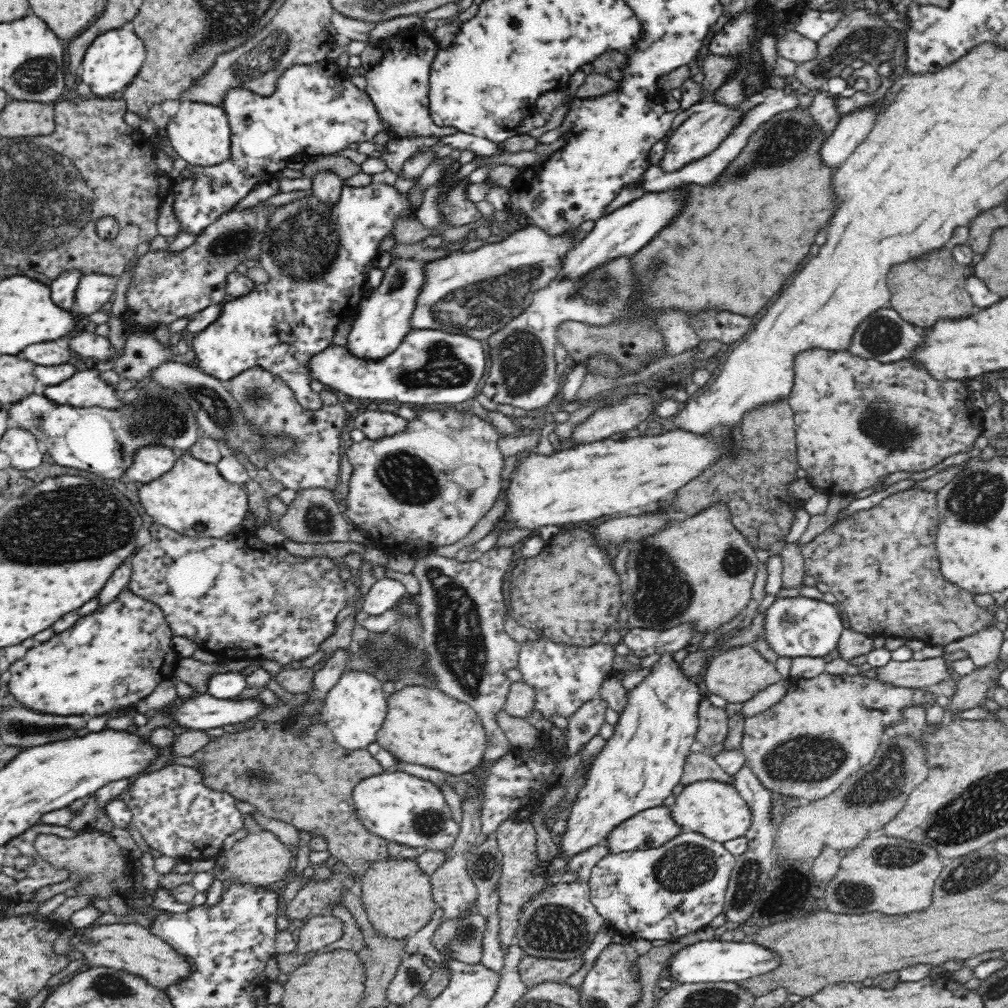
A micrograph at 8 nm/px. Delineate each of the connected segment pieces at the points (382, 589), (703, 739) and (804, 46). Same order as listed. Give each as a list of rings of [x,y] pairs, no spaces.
[[[385,577],[376,582],[363,602],[363,611],[372,616],[381,615],[395,606],[398,600],[404,598],[405,585],[398,579]]]
[[[708,698],[698,704],[698,733],[696,742],[705,747],[714,746],[727,738],[728,716],[725,707],[716,707]]]
[[[790,20],[790,23],[781,22],[787,33],[781,37],[776,36],[778,55],[792,62],[802,63],[810,62],[818,56],[818,44],[798,33],[794,28],[796,20]]]

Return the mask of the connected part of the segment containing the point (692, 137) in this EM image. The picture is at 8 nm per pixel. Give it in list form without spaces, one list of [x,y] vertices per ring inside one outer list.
[[[699,101],[696,105],[700,105],[702,110],[692,114],[676,130],[673,130],[673,133],[670,133],[666,139],[665,152],[659,165],[664,172],[674,172],[674,170],[680,170],[680,168],[682,168],[682,166],[686,166],[686,164],[690,164],[690,162],[694,160],[700,160],[704,158],[704,156],[708,156],[710,152],[716,150],[716,148],[720,146],[720,143],[732,132],[734,127],[738,126],[738,124],[742,122],[744,117],[744,113],[742,113],[740,109],[720,105],[715,101]]]

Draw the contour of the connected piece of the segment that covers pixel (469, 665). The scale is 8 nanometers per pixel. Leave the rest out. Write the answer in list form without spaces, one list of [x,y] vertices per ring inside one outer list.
[[[510,546],[492,547],[480,558],[470,562],[459,562],[455,558],[429,551],[415,557],[416,562],[411,571],[412,575],[416,575],[420,581],[421,590],[417,600],[424,652],[428,652],[428,670],[436,678],[436,686],[442,692],[458,698],[460,702],[470,704],[476,710],[486,732],[482,766],[476,769],[478,775],[485,771],[487,762],[497,761],[502,755],[508,754],[512,748],[511,742],[496,722],[496,715],[504,709],[510,685],[513,683],[512,678],[508,676],[508,670],[517,668],[518,654],[520,654],[520,643],[510,638],[506,632],[506,604],[502,592],[504,576],[512,566],[512,556],[514,551]]]

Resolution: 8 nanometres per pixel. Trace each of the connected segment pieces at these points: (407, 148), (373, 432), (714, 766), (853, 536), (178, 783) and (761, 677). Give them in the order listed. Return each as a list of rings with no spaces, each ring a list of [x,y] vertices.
[[[393,136],[385,144],[384,152],[381,152],[381,158],[384,160],[387,169],[398,174],[403,167],[404,162],[420,152],[421,148],[431,145],[440,145],[438,137],[415,137],[408,138]]]
[[[368,410],[358,416],[350,418],[350,427],[362,430],[365,438],[378,440],[384,437],[398,434],[405,429],[407,420],[397,414],[390,412],[378,412],[378,410]]]
[[[690,752],[684,764],[681,783],[689,785],[700,780],[718,780],[734,785],[733,776],[726,773],[712,756],[702,752]]]
[[[909,489],[892,494],[869,510],[860,510],[801,547],[806,575],[827,584],[837,605],[849,619],[849,628],[869,636],[920,639],[928,646],[944,646],[972,636],[998,622],[994,613],[978,606],[974,595],[948,582],[941,573],[935,545],[938,530],[936,492]]]
[[[166,765],[151,773],[135,776],[129,787],[118,798],[130,808],[132,823],[143,836],[147,845],[156,848],[164,856],[176,857],[179,860],[206,860],[222,851],[224,839],[244,828],[244,817],[236,808],[235,797],[226,791],[210,789],[202,779],[202,773],[194,767],[184,765]]]
[[[754,645],[730,648],[714,656],[707,664],[704,674],[705,692],[709,695],[721,696],[727,702],[746,702],[780,679],[781,675],[775,664],[762,657]]]

